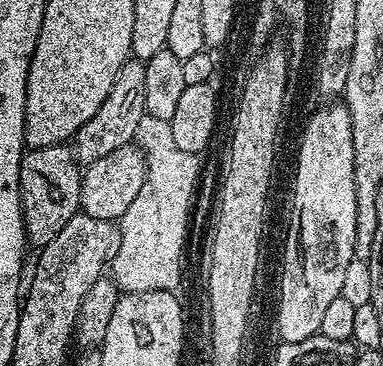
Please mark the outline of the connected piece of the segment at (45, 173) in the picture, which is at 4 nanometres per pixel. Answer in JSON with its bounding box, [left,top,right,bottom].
[20,143,83,247]

